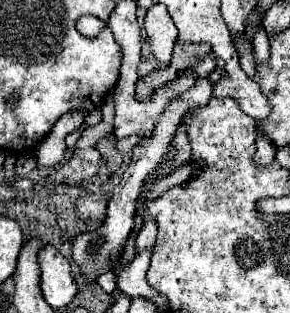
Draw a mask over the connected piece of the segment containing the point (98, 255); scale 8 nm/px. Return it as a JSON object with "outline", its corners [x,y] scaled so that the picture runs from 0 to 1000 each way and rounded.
{"outline":[[[683,249],[676,268],[662,281],[648,281],[641,294],[628,294],[614,313],[600,313],[552,364],[531,415],[524,415],[524,435],[517,441],[483,441],[483,454],[455,473],[455,518],[448,530],[434,537],[414,588],[393,601],[386,613],[386,633],[379,633],[379,652],[372,652],[372,696],[366,709],[324,735],[324,741],[303,741],[303,748],[269,748],[255,767],[248,767],[248,805],[255,805],[255,837],[276,850],[290,888],[317,907],[331,901],[331,888],[345,875],[359,875],[366,863],[386,856],[386,824],[407,818],[421,805],[421,786],[448,748],[448,735],[462,728],[462,677],[469,677],[469,639],[483,633],[483,613],[490,613],[490,594],[503,588],[510,562],[531,556],[531,543],[545,537],[545,524],[566,518],[572,492],[586,486],[586,454],[600,441],[600,422],[628,383],[628,371],[669,345],[669,339],[703,339],[717,332],[731,313],[731,262],[724,249]]]}

